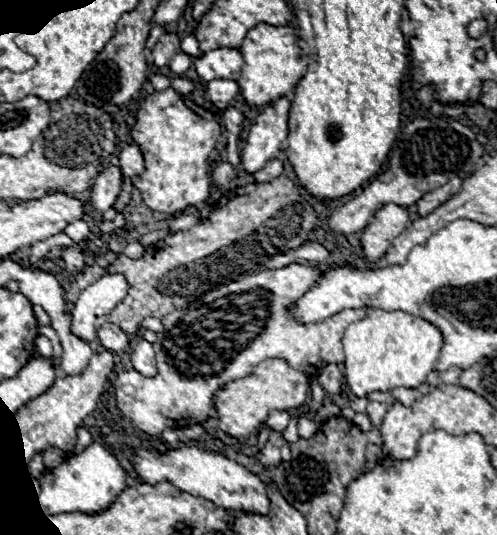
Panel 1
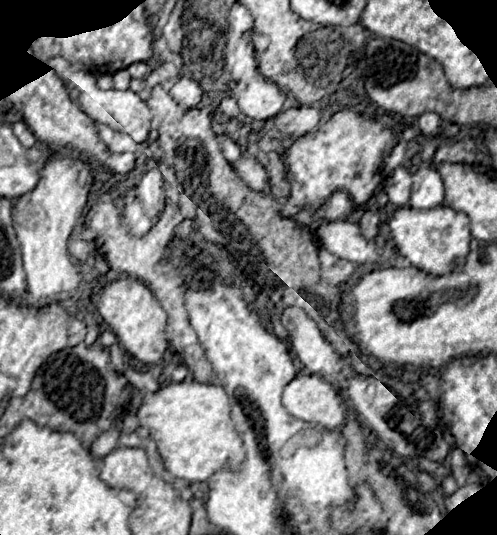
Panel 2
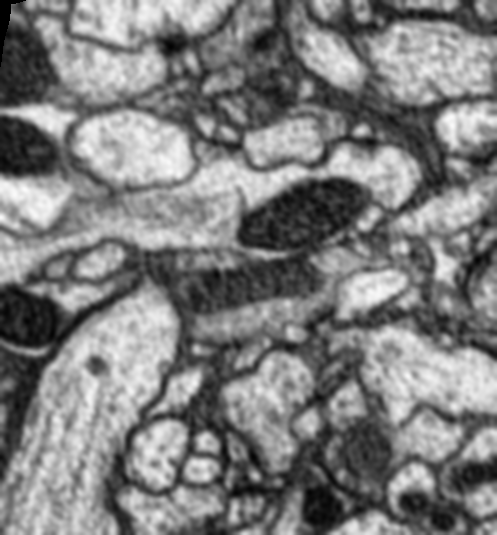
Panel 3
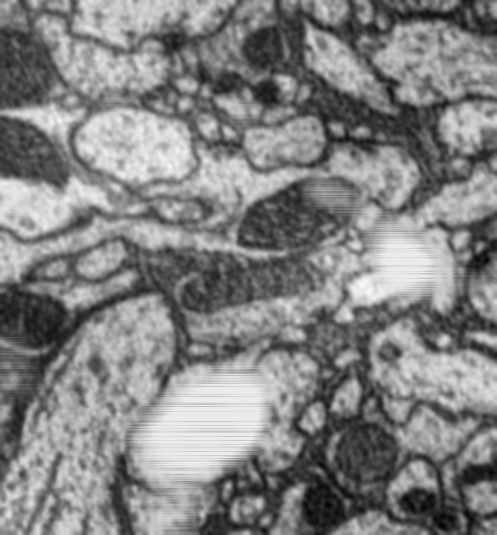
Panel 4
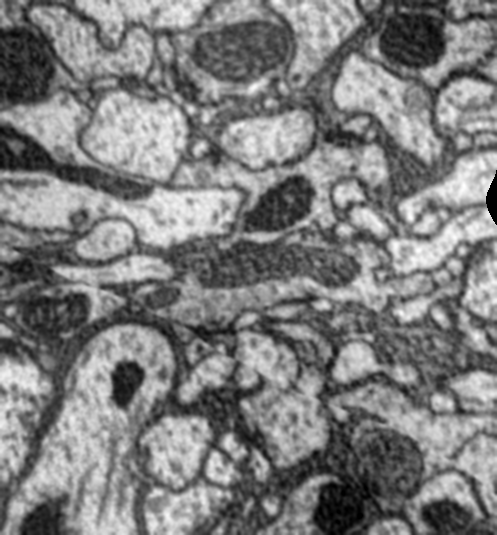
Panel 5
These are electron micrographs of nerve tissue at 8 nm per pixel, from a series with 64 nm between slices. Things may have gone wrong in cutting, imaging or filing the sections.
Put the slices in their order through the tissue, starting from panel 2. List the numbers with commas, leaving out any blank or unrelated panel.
2, 5, 1, 4, 3

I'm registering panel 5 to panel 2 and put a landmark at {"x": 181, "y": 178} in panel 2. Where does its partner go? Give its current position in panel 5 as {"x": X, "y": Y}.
{"x": 326, "y": 253}

